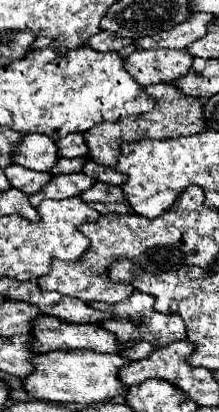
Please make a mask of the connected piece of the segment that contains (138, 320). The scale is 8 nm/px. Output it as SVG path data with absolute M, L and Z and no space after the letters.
M134 291L130 299L116 303L112 311L114 311L114 319L108 319L100 325L104 329L110 329L120 341L130 341L130 337L138 337L138 345L134 345L134 349L126 349L126 357L130 357L132 361L150 357L162 345L170 345L174 341L186 339L186 327L184 327L182 317L178 317L178 313L168 313L168 315L158 313L154 309L154 297L150 297L148 293Z

